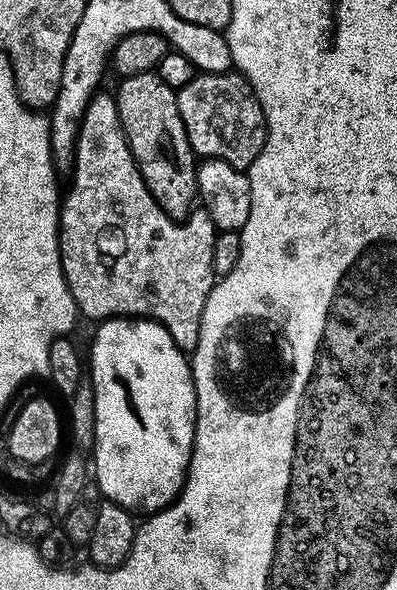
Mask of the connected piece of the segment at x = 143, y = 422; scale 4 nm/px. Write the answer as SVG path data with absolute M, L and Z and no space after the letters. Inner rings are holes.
M110 317L96 326L97 334L93 337L93 346L87 349L87 369L93 378L91 384L95 399L95 431L93 432L93 448L91 450L91 469L97 473L97 485L101 488L102 498L121 505L134 515L148 515L165 509L181 494L185 485L185 478L189 475L189 461L193 458L193 440L197 426L197 392L193 382L193 367L190 358L181 352L165 330L164 325L152 319L138 319L136 317Z

